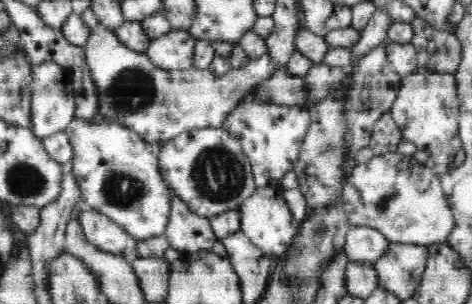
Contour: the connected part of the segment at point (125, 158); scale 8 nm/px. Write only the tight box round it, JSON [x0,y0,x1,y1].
[66,119,173,241]

